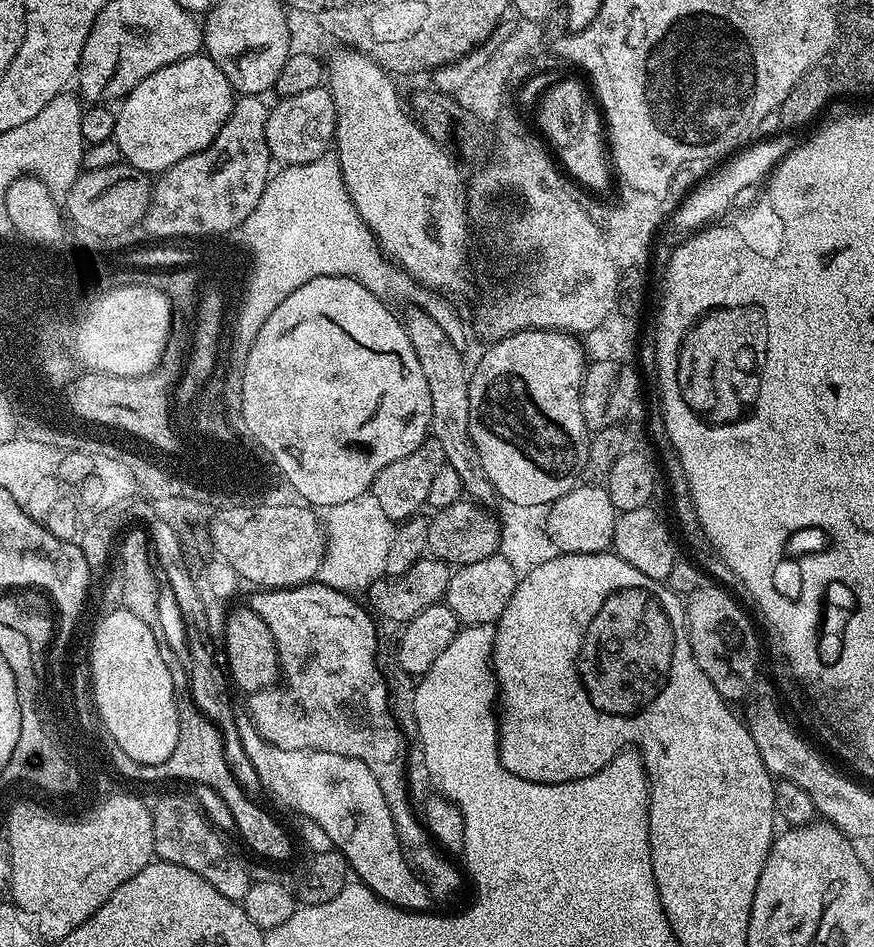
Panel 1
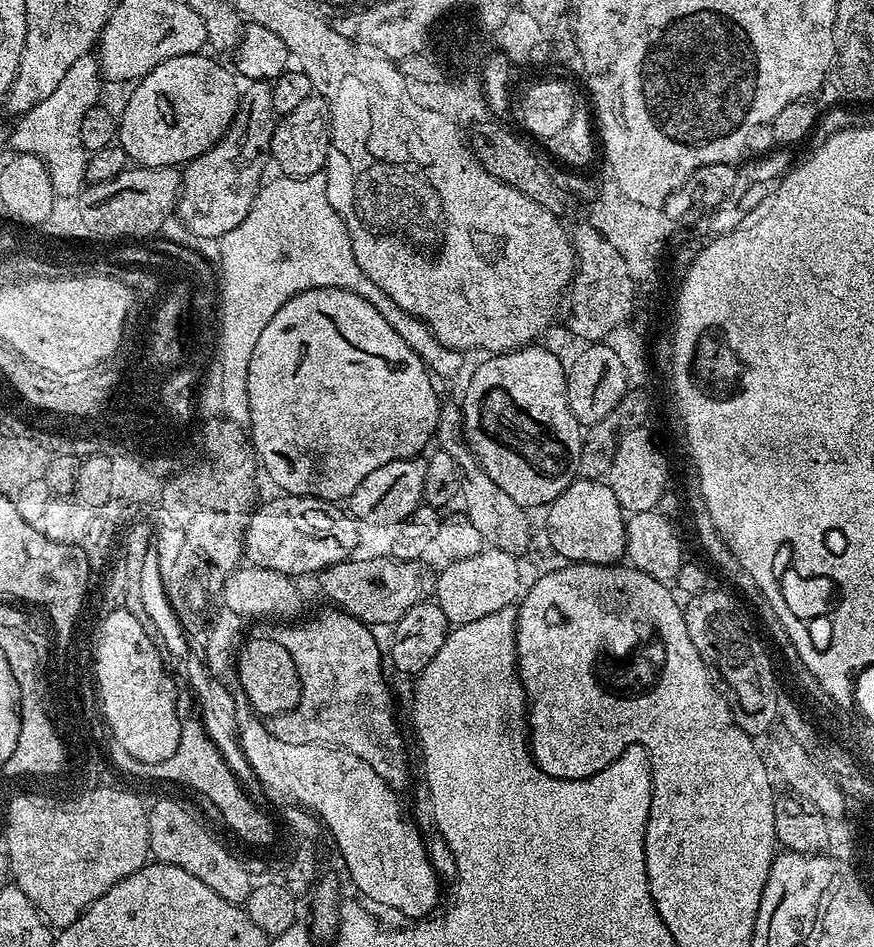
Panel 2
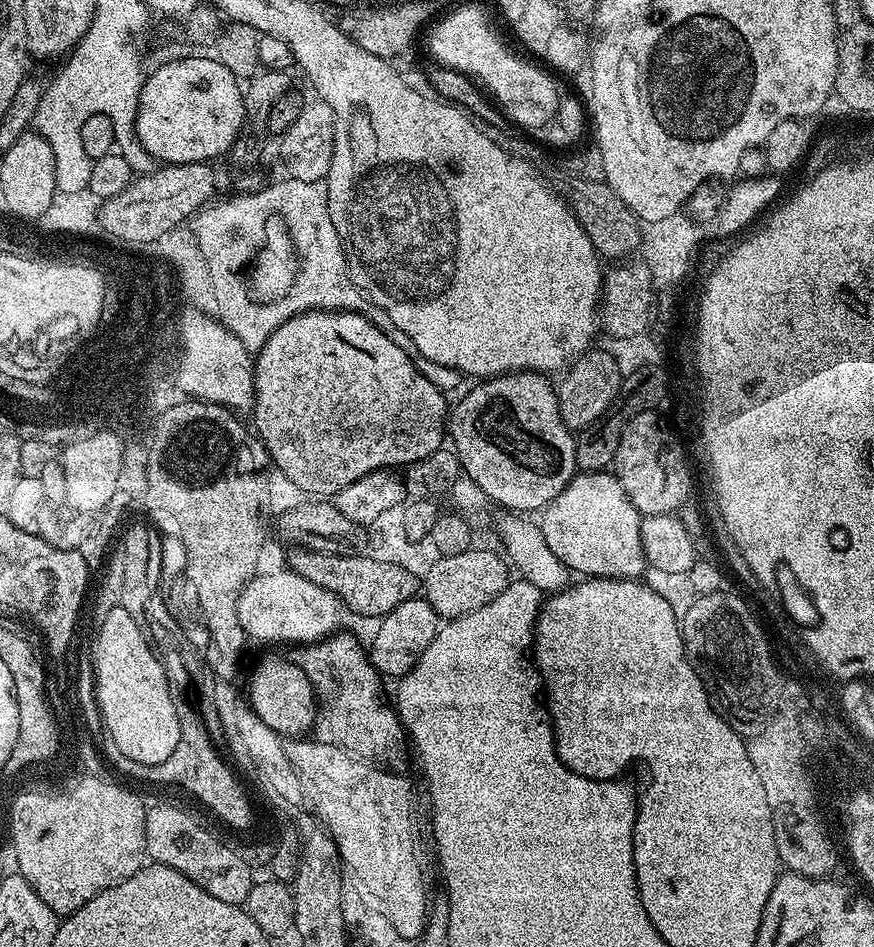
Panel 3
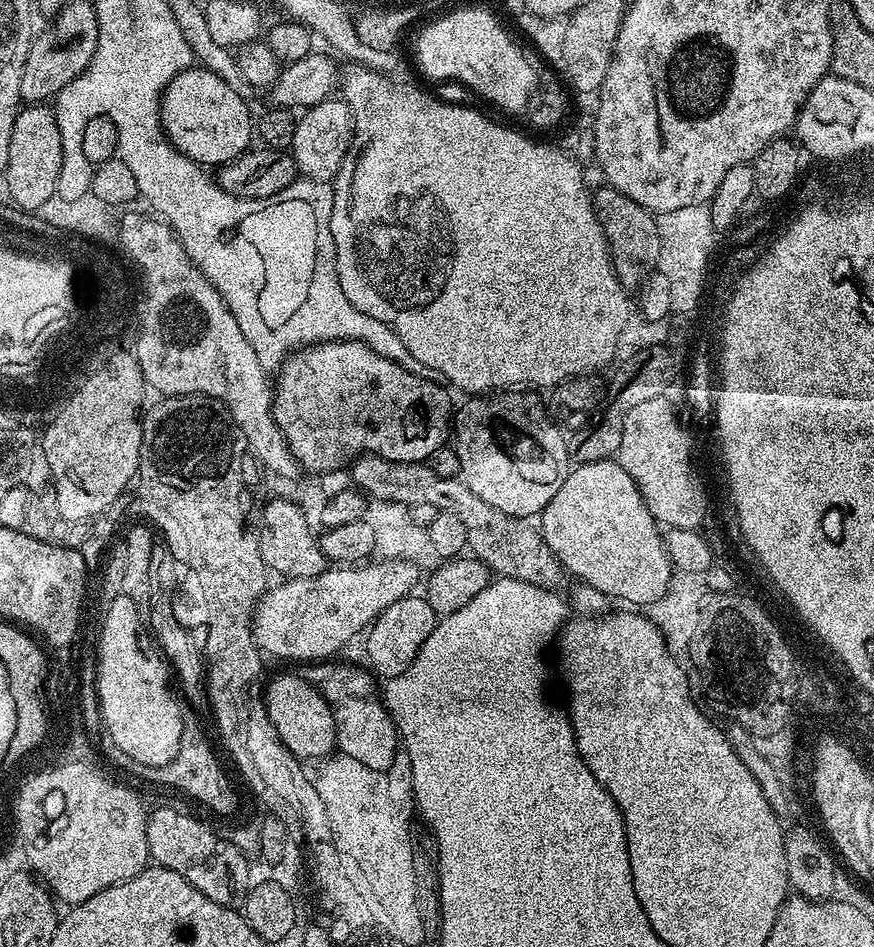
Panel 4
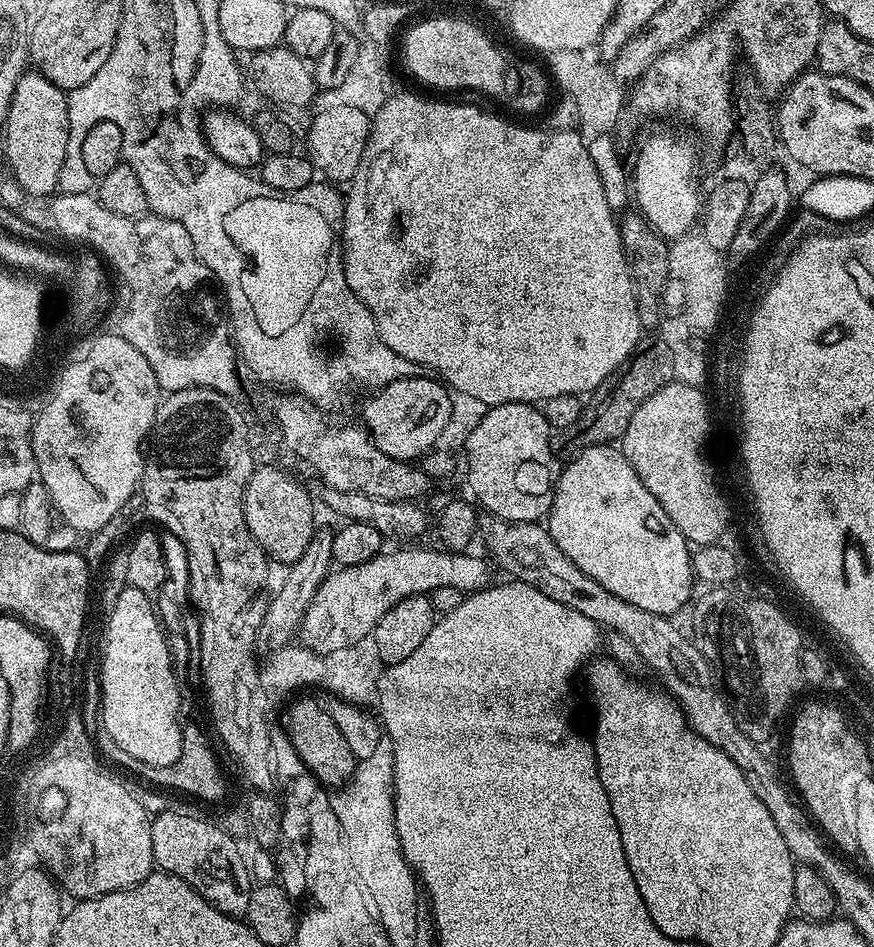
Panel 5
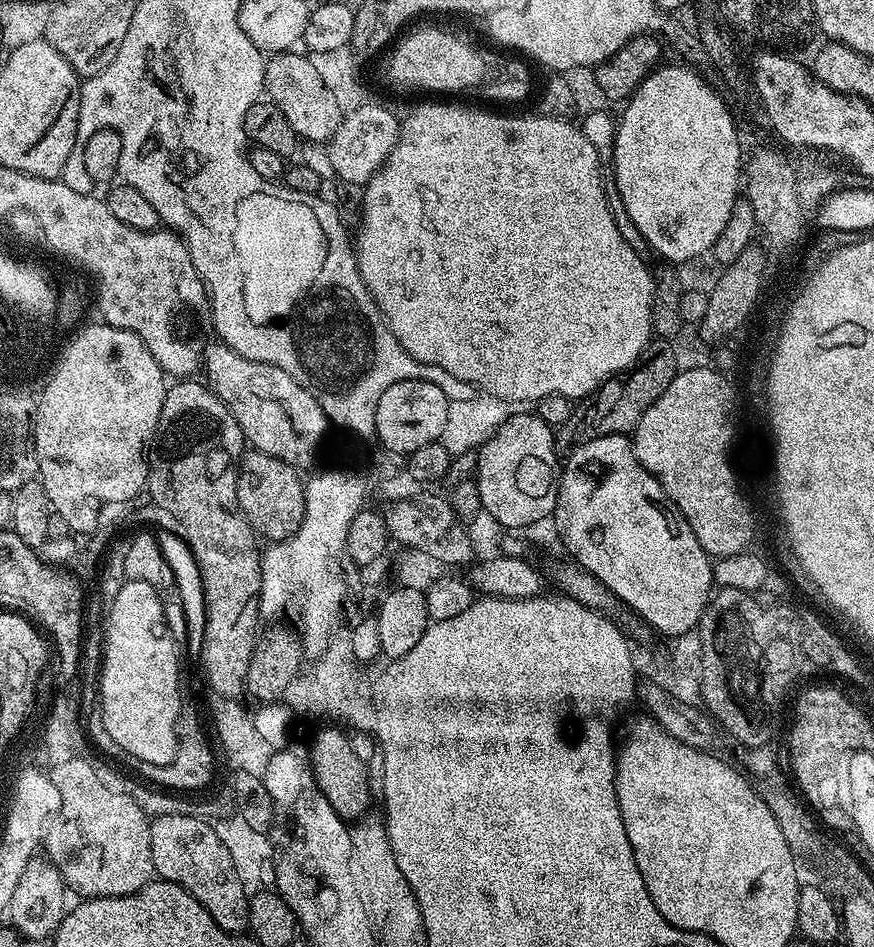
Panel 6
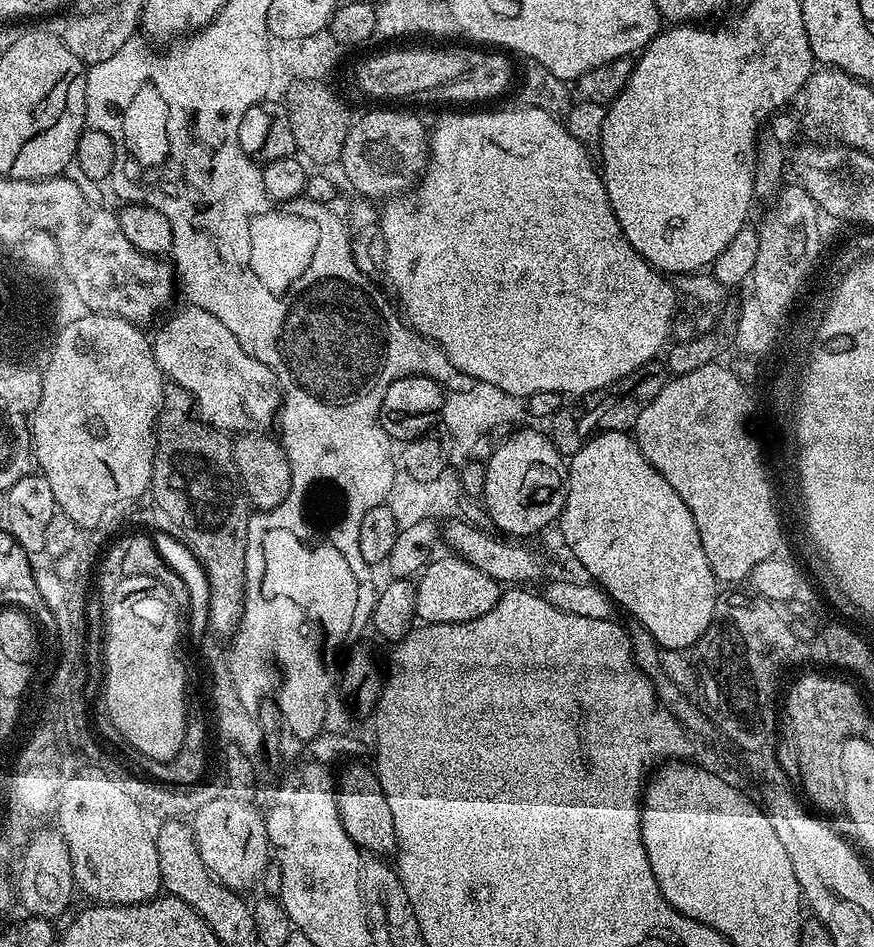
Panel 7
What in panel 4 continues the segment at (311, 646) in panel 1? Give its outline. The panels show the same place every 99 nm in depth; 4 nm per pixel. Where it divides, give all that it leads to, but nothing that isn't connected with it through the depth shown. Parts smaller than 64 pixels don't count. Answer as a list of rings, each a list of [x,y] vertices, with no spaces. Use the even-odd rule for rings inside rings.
[[[329,658],[323,662],[312,662],[303,669],[304,679],[310,681],[326,698],[336,723],[336,742],[339,751],[345,756],[362,762],[379,772],[392,764],[398,755],[398,726],[384,707],[381,689],[376,688],[377,677],[367,667],[356,664],[335,664]]]

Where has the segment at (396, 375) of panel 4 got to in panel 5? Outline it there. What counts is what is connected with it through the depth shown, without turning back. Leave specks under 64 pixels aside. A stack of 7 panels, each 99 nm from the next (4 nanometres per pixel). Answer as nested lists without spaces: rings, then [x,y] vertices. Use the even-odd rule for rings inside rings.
[[[427,375],[407,376],[404,380],[395,380],[379,389],[364,404],[363,427],[382,450],[382,454],[402,457],[416,456],[430,452],[437,447],[446,422],[450,422],[452,396],[449,389],[439,379]],[[432,379],[432,380],[427,380]]]

